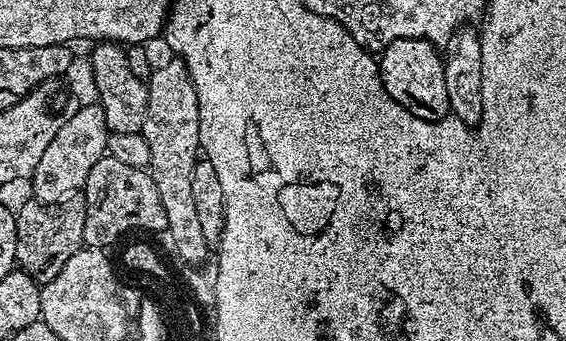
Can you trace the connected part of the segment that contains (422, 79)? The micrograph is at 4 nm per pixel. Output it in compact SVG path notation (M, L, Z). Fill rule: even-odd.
M400 39L391 41L379 55L379 81L385 87L385 93L394 104L403 109L414 119L423 121L439 121L450 114L447 101L447 77L442 52L426 39Z

